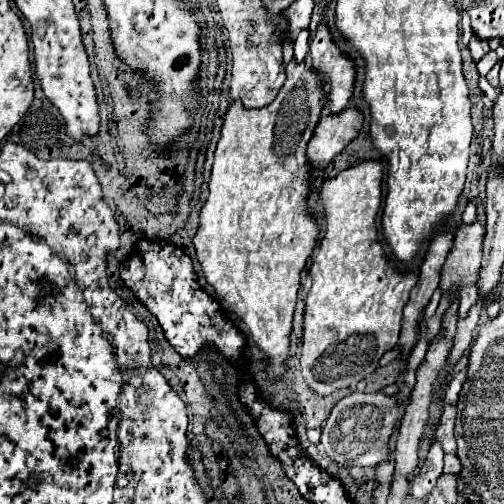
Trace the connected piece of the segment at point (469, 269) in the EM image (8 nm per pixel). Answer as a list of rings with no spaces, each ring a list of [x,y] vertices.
[[[476,217],[472,225],[462,225],[456,231],[454,247],[442,267],[442,291],[448,291],[448,287],[456,285],[456,295],[462,285],[476,283],[476,275],[480,269],[482,259],[482,243],[484,243],[486,227]]]

